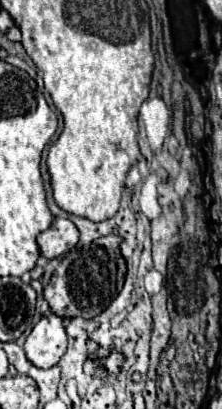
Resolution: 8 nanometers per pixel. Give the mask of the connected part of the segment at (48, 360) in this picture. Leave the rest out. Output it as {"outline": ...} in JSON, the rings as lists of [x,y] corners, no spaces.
{"outline":[[[56,314],[42,316],[24,342],[26,358],[38,368],[52,368],[66,352],[64,318]]]}

